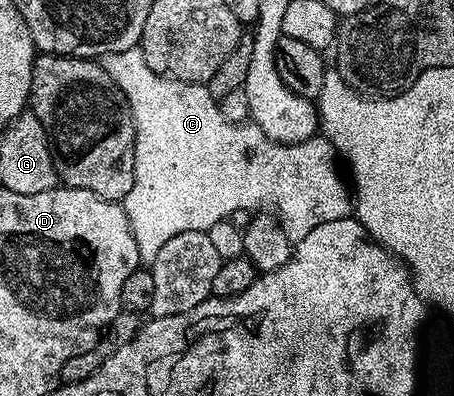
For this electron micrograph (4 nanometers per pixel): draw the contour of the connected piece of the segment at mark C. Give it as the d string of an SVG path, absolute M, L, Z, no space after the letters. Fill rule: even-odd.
M131 47L128 51L122 51L121 53L102 56L101 62L105 73L109 73L109 77L113 77L113 81L117 85L117 89L121 89L121 93L129 105L131 116L135 122L135 176L133 177L133 189L129 189L127 196L121 200L121 206L129 217L133 241L137 241L137 253L139 254L140 264L151 264L157 257L161 245L165 245L165 241L169 241L169 237L177 237L177 233L189 233L190 231L208 232L213 225L216 225L222 219L230 219L231 214L236 212L237 209L245 209L254 213L260 209L270 209L277 216L279 226L282 227L287 238L292 241L305 238L309 233L313 233L313 229L317 229L317 225L325 225L325 221L346 219L352 214L353 195L349 190L349 183L345 178L344 172L342 175L339 172L338 165L335 164L337 152L329 140L322 137L314 137L300 143L275 143L251 121L230 123L228 119L223 117L220 104L210 95L206 85L202 83L183 83L179 79L158 75L153 69L149 69L149 65L138 47Z

